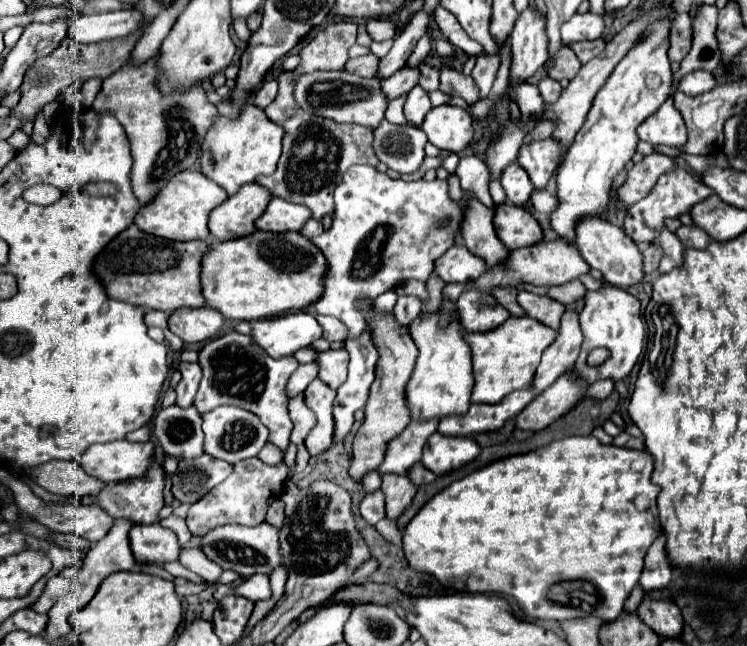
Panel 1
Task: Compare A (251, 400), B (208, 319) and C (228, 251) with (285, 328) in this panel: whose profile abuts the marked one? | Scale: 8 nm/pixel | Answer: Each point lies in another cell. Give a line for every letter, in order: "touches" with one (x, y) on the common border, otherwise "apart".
A: touches (266, 350)
B: apart
C: touches (278, 315)

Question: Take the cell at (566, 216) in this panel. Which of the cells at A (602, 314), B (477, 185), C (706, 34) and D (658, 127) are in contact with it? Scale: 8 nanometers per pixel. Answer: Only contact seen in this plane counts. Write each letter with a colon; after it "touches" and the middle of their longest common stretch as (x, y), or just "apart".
A: apart
B: apart
C: touches (671, 82)
D: touches (650, 115)

